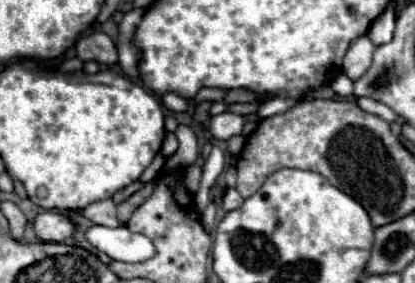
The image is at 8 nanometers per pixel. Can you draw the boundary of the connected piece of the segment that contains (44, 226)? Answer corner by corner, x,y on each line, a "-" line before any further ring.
42,212
34,218
34,230
42,242
62,242
76,232
76,224
64,214

